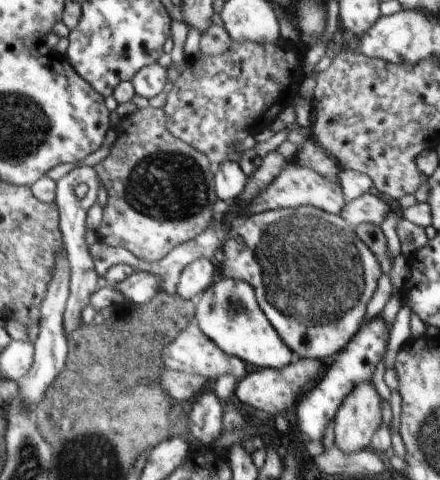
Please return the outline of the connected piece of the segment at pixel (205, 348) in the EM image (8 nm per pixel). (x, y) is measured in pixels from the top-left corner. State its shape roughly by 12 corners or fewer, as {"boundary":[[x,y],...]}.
{"boundary":[[195,321],[165,345],[164,368],[238,381],[243,359],[223,352]]}

